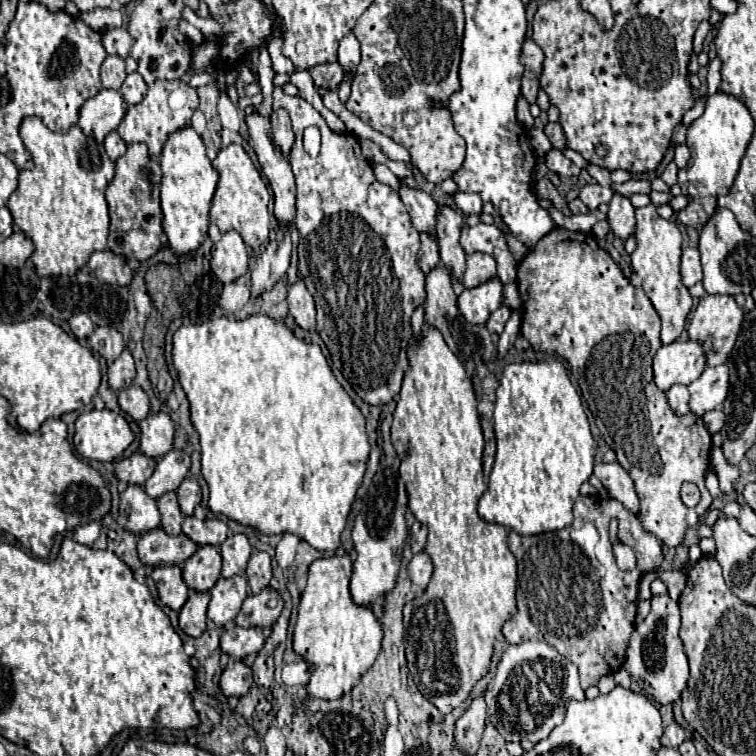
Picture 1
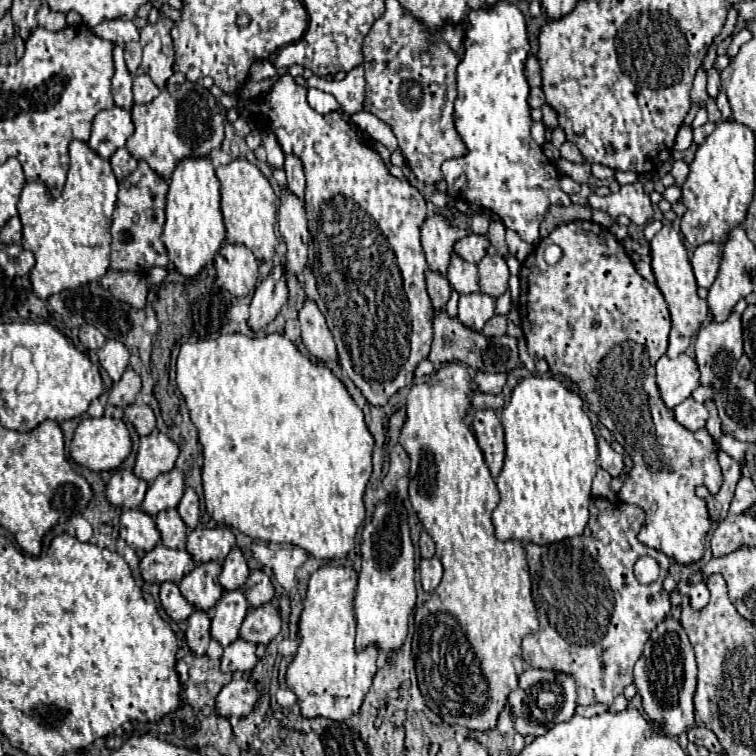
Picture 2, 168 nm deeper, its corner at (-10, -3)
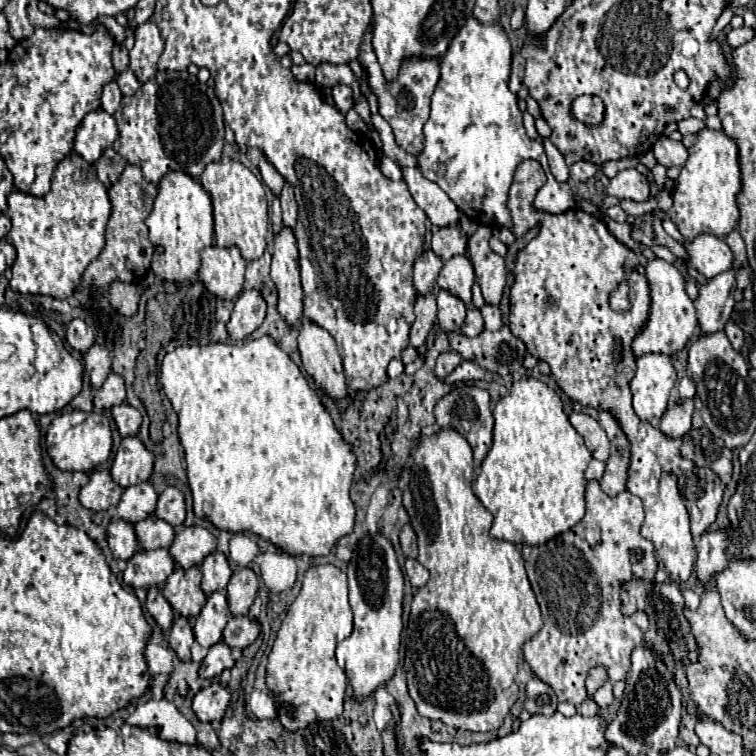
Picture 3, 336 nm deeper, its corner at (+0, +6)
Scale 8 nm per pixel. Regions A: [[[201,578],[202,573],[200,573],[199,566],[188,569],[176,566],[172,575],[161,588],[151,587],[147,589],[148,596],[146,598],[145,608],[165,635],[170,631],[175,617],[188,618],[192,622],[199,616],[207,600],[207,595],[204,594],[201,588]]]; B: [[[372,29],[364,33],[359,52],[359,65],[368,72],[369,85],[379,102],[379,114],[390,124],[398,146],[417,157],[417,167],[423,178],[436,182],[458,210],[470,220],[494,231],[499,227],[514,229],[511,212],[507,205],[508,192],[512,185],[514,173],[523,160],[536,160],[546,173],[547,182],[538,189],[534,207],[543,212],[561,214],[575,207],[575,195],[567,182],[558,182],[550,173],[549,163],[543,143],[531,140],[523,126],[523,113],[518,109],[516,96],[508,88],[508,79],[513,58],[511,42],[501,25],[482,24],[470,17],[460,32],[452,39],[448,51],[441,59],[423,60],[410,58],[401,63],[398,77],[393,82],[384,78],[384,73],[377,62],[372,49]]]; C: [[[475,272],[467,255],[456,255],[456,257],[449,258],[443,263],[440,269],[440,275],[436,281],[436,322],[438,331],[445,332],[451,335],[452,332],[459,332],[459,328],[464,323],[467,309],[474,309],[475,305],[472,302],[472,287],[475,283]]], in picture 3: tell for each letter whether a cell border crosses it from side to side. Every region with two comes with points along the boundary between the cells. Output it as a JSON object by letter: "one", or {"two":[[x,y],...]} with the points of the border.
{"A":{"two":[[160,588],[161,595],[167,601],[175,616]]},"B":{"two":[[439,59],[439,77],[430,96],[429,114],[422,127],[423,145],[417,156]]},"C":{"two":[[438,289],[446,289],[455,295],[467,308]]}}

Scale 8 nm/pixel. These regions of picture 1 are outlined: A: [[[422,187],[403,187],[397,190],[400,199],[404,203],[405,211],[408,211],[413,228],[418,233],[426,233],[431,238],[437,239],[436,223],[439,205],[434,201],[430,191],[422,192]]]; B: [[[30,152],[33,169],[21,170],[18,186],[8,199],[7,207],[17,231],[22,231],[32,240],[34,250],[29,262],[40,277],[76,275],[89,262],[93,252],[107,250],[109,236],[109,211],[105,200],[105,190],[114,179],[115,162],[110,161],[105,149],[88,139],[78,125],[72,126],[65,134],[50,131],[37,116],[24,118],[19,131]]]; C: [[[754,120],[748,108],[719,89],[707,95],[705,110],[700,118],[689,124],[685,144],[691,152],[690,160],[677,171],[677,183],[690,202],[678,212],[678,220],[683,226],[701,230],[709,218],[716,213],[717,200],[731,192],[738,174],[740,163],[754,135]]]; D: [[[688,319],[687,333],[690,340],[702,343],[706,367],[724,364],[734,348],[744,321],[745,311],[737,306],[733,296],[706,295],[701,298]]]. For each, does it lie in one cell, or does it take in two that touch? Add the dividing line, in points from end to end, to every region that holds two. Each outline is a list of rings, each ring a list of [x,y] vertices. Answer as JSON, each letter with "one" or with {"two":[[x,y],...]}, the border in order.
{"A":"one","B":"one","C":"one","D":"one"}

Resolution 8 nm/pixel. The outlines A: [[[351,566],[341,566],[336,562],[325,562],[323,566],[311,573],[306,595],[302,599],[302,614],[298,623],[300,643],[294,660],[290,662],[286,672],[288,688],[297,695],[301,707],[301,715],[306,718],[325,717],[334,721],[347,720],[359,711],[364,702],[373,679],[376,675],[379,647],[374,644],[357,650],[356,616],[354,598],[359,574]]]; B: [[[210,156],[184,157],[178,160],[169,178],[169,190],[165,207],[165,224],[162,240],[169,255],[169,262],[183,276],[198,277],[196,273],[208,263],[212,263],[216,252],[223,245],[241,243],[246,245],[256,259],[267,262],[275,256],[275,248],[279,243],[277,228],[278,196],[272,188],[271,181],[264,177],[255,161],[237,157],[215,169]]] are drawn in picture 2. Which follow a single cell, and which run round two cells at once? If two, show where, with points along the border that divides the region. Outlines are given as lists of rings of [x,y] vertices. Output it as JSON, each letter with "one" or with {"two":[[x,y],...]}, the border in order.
{"A":"one","B":{"two":[[215,169],[215,174],[219,181],[220,212],[224,225],[225,242]]}}

